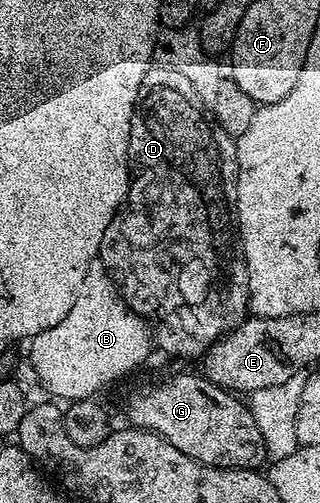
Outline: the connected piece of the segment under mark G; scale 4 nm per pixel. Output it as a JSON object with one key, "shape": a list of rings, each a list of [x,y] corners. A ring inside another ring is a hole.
{"shape":[[[183,372],[179,376],[169,376],[158,384],[145,384],[138,392],[129,396],[129,405],[125,412],[129,415],[128,423],[134,428],[144,428],[146,432],[153,432],[161,436],[175,450],[183,450],[187,458],[191,458],[200,464],[215,466],[216,468],[251,468],[260,469],[261,463],[266,463],[267,457],[263,436],[259,432],[252,410],[249,406],[240,404],[236,395],[230,394],[223,388],[217,387],[204,375],[192,376],[189,372]]]}

